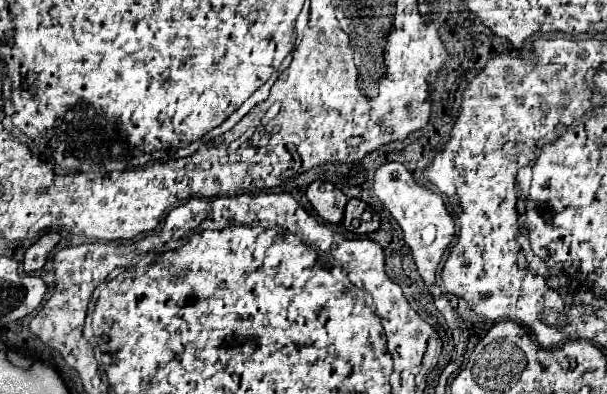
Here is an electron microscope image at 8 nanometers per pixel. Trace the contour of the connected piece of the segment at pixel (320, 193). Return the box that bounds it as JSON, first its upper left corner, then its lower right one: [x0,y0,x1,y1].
[307,181,347,223]

